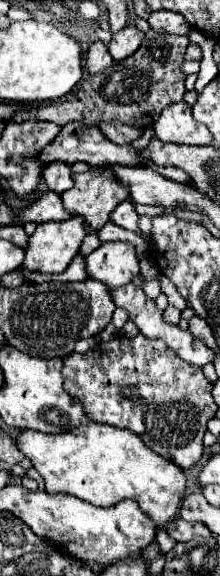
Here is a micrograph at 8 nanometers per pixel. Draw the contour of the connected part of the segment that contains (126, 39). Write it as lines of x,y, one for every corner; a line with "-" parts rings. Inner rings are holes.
128,25
128,27
124,27
124,29
120,29
118,33
112,35
112,41
108,43
108,51
110,51
114,61
122,61
138,49
142,39
144,39
144,33
136,27

